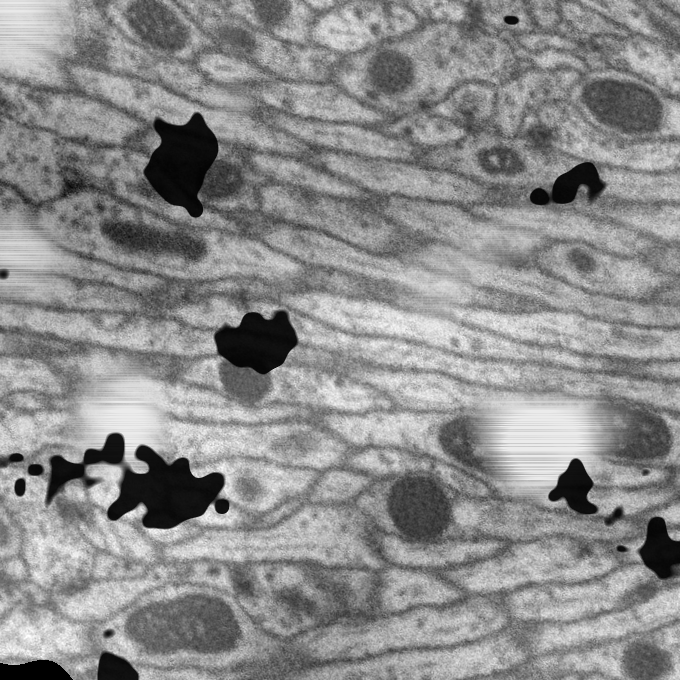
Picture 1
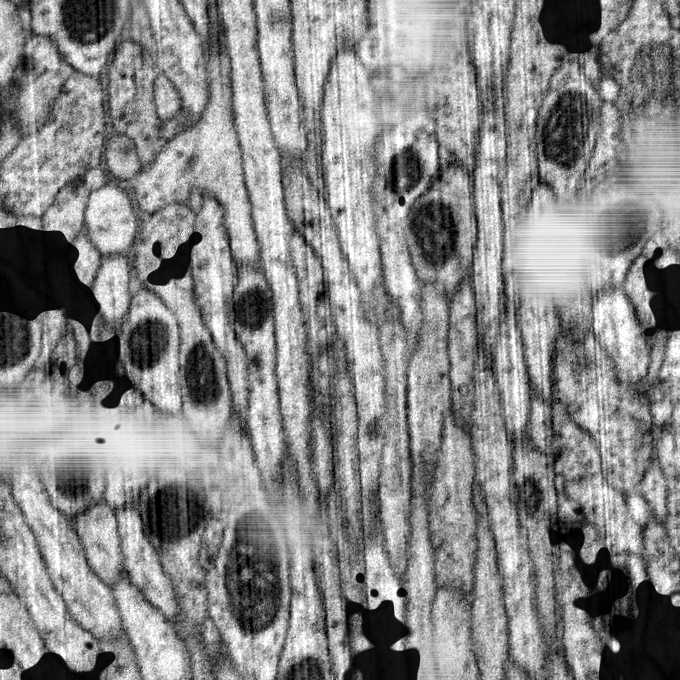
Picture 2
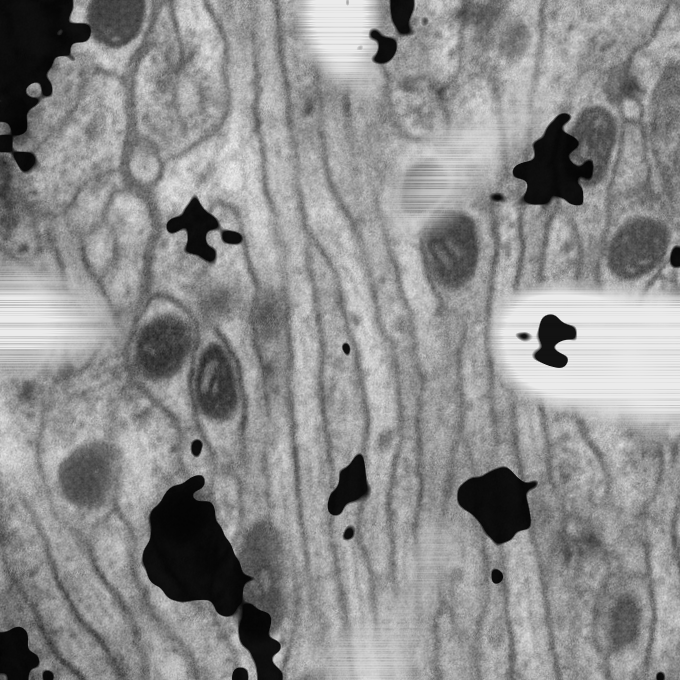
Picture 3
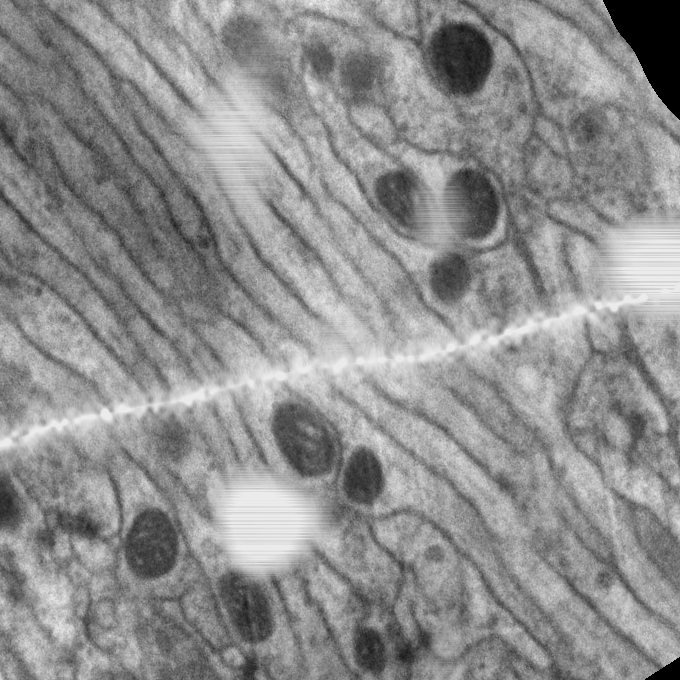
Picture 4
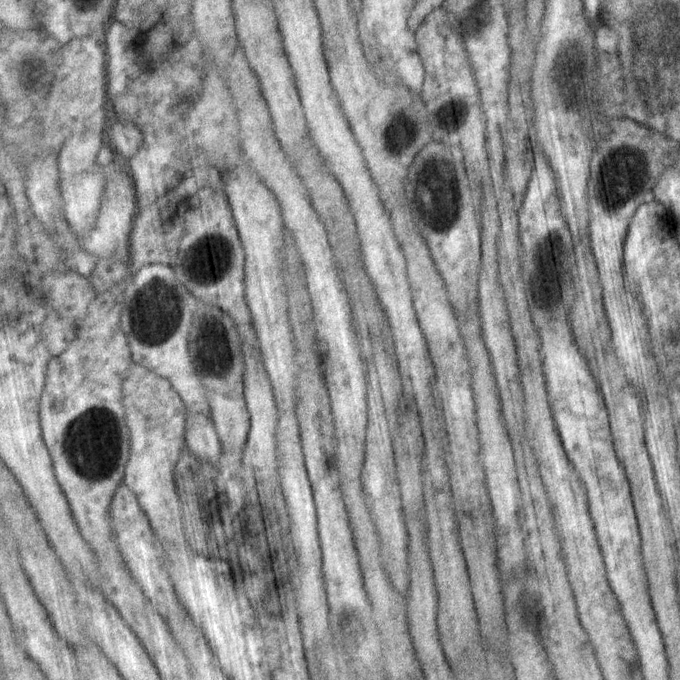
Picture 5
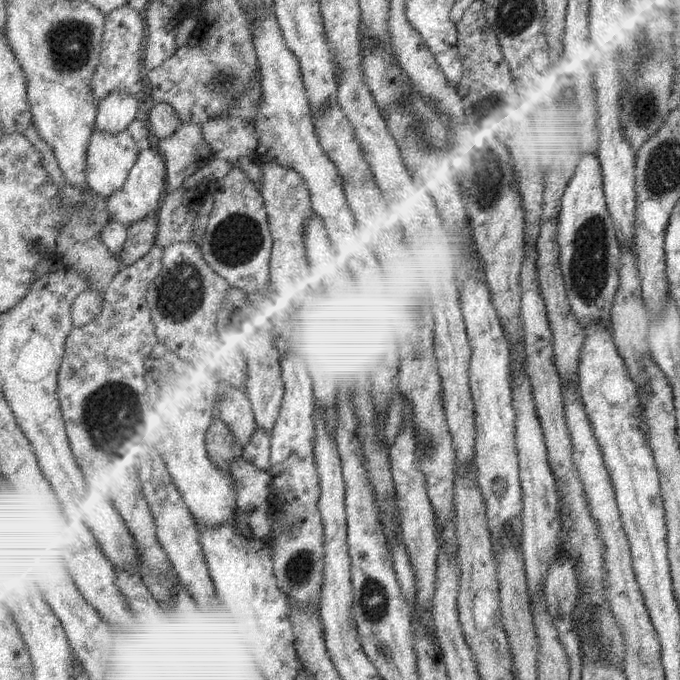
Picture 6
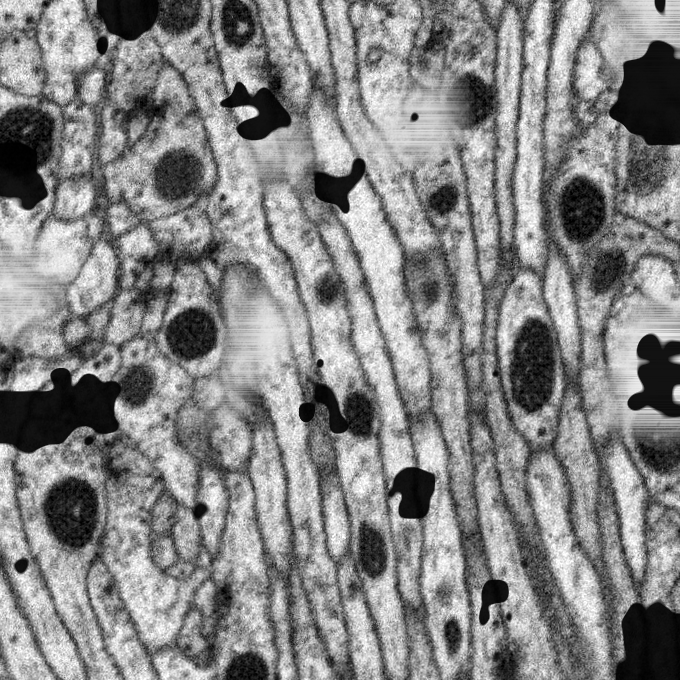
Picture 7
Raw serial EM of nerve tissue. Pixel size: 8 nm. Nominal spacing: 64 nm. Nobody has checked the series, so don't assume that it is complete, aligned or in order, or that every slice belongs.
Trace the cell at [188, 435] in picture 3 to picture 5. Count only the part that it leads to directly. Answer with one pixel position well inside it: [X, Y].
[203, 440]

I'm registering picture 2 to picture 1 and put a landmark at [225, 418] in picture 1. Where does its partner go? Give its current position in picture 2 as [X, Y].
[207, 302]

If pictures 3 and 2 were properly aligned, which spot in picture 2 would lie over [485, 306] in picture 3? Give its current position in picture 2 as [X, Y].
[469, 291]

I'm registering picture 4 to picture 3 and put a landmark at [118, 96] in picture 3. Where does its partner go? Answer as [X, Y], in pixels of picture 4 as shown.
[667, 383]

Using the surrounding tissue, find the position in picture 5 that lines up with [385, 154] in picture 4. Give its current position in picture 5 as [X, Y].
[206, 397]

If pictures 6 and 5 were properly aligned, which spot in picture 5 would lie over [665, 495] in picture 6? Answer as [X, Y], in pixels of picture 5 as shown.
[637, 505]

